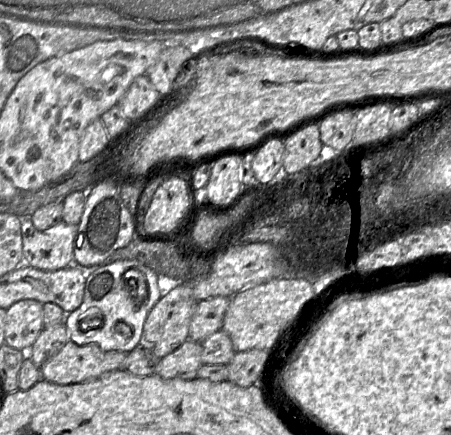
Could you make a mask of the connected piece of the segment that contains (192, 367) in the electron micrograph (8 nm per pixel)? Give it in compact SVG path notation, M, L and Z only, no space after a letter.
M188 339L158 361L154 374L163 379L195 379L199 368L203 365L201 355L201 342Z

